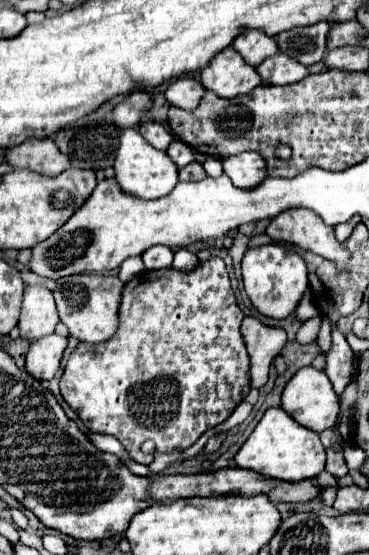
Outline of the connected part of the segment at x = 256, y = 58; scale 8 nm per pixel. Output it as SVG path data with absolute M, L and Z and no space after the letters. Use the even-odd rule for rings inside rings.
M247 29L241 35L237 35L233 41L233 49L239 51L239 55L245 59L245 63L249 63L253 67L259 65L261 61L265 61L267 57L273 57L279 53L275 39L265 35L259 29Z

